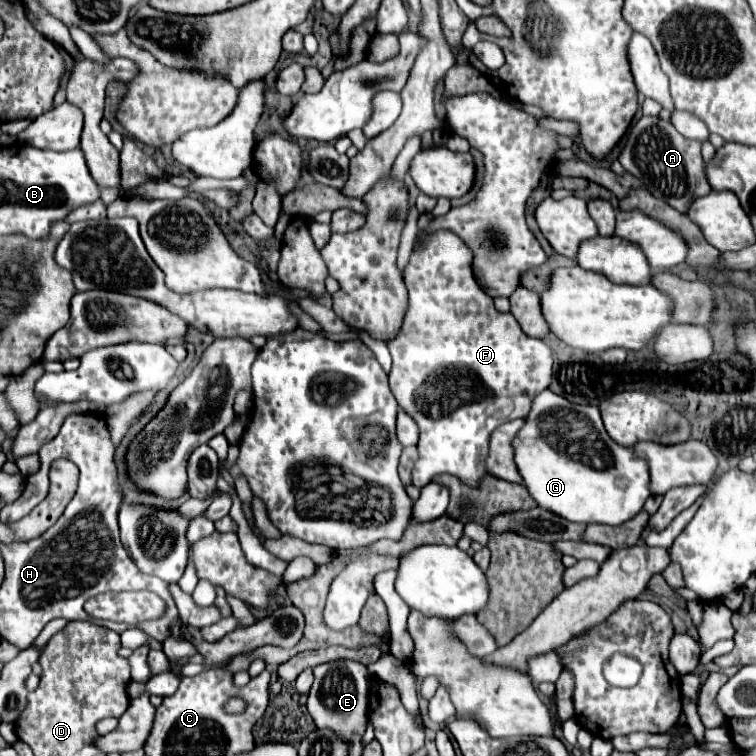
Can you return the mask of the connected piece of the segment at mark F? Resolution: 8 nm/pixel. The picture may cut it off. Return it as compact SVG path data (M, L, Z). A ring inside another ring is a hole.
M441 230L425 242L425 250L417 250L417 252L411 254L411 260L409 260L409 264L405 268L405 276L403 276L407 292L409 292L409 308L407 308L407 314L405 314L405 324L401 328L401 334L397 336L397 340L389 342L389 352L393 356L393 368L391 368L391 374L389 374L389 384L391 384L391 392L397 398L399 406L419 426L419 444L417 444L419 458L417 458L417 462L413 466L413 472L411 472L411 482L417 488L427 486L439 474L451 474L451 476L459 478L461 482L465 482L467 486L477 488L481 484L481 478L489 476L487 466L485 466L485 458L489 456L489 438L491 438L493 430L497 430L497 426L501 426L505 422L511 422L515 418L527 418L529 408L533 404L533 398L541 390L549 388L551 378L553 378L553 354L551 354L549 346L543 340L535 340L535 338L525 336L521 326L513 318L513 314L501 314L501 312L495 310L493 300L485 292L481 292L481 288L473 280L473 272L471 272L469 264L471 264L471 250L463 244L463 240L457 238L455 234L447 232L447 230Z

